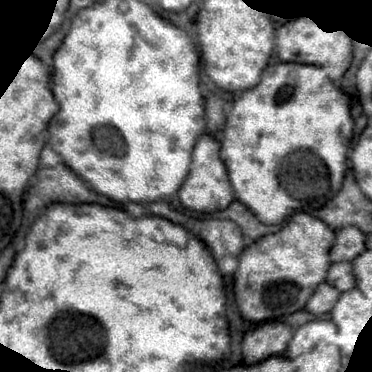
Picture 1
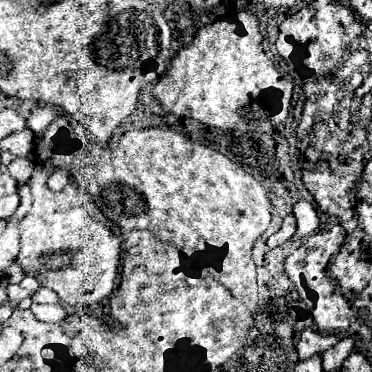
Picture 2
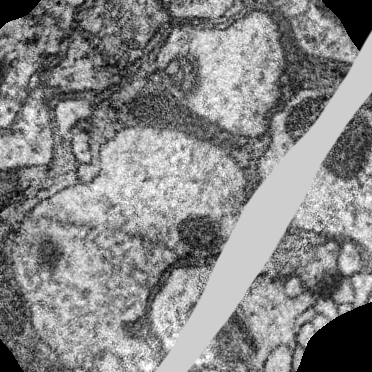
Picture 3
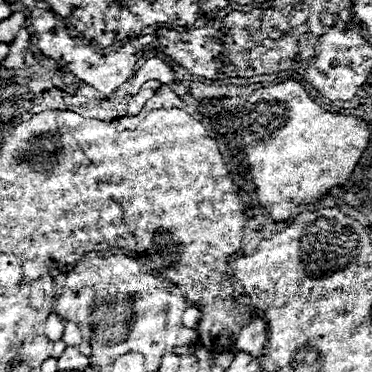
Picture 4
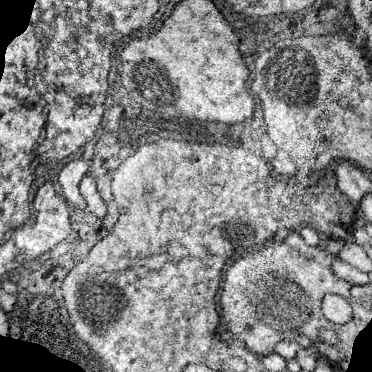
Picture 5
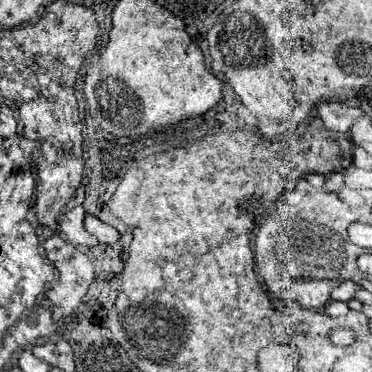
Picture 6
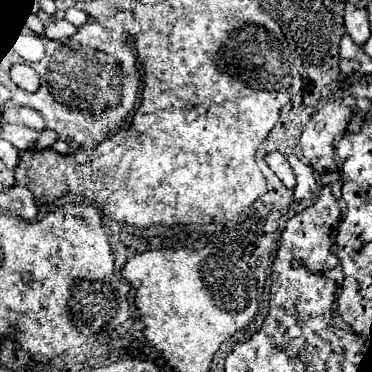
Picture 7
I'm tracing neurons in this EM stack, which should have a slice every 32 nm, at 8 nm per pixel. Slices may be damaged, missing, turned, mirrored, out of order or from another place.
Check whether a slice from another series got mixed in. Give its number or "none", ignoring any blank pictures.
1

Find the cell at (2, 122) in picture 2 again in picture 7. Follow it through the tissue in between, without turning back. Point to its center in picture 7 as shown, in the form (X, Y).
(0, 182)

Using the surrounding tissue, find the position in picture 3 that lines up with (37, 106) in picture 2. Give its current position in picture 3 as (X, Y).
(358, 252)

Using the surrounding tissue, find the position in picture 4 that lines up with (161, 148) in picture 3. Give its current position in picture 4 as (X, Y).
(196, 149)

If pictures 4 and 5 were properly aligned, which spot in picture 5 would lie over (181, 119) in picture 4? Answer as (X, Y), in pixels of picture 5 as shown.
(130, 164)

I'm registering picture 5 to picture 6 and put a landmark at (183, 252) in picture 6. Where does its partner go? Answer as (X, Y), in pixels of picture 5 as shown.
(157, 252)

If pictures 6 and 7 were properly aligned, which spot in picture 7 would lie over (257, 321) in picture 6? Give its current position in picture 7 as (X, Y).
(155, 31)

